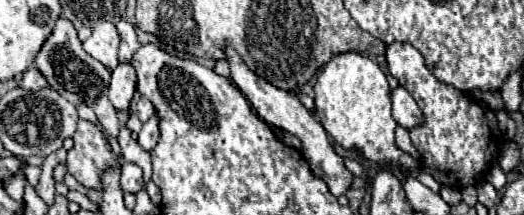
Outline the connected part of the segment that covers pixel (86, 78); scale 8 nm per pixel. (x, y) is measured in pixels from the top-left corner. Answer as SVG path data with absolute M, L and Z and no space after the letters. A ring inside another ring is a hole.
M63 17L57 21L51 37L43 43L39 55L35 57L35 65L45 75L51 89L55 89L61 97L65 97L73 105L79 105L79 103L89 105L95 111L95 115L103 127L103 133L107 137L119 135L117 109L107 101L107 85L109 85L111 71L83 51L81 41L77 39L77 31L71 25L71 21L67 21ZM81 65L85 65L85 67L81 67Z

